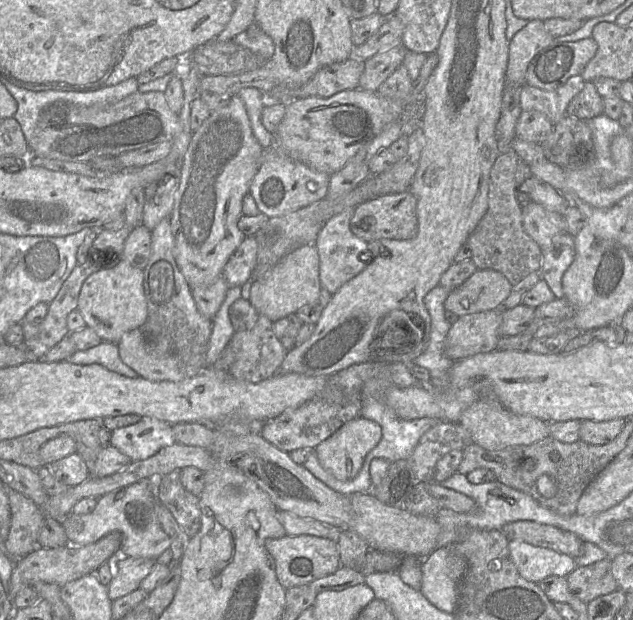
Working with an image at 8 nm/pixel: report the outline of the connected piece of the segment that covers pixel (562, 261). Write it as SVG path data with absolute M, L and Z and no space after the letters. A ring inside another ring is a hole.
M568 232L557 234L548 248L543 249L541 278L544 279L556 298L564 298L562 277L575 258L575 240Z

